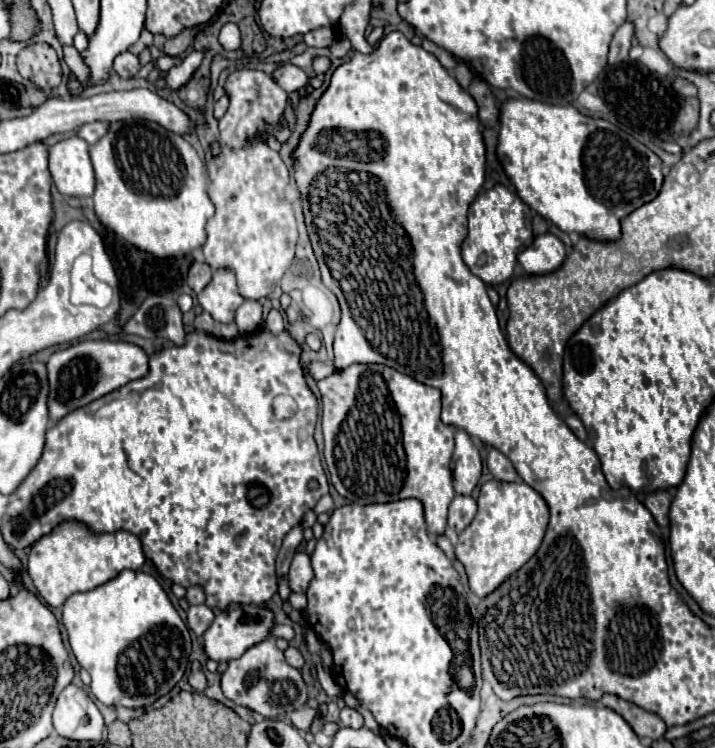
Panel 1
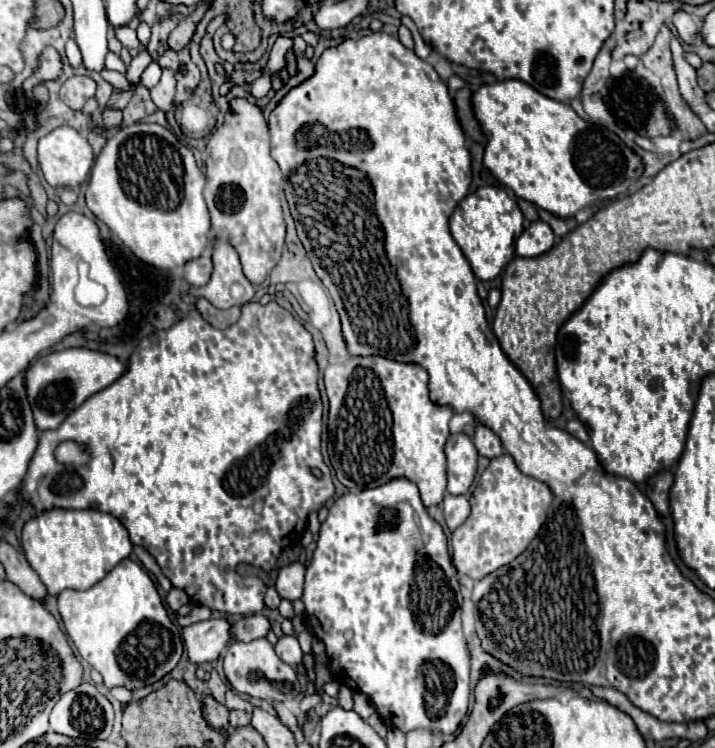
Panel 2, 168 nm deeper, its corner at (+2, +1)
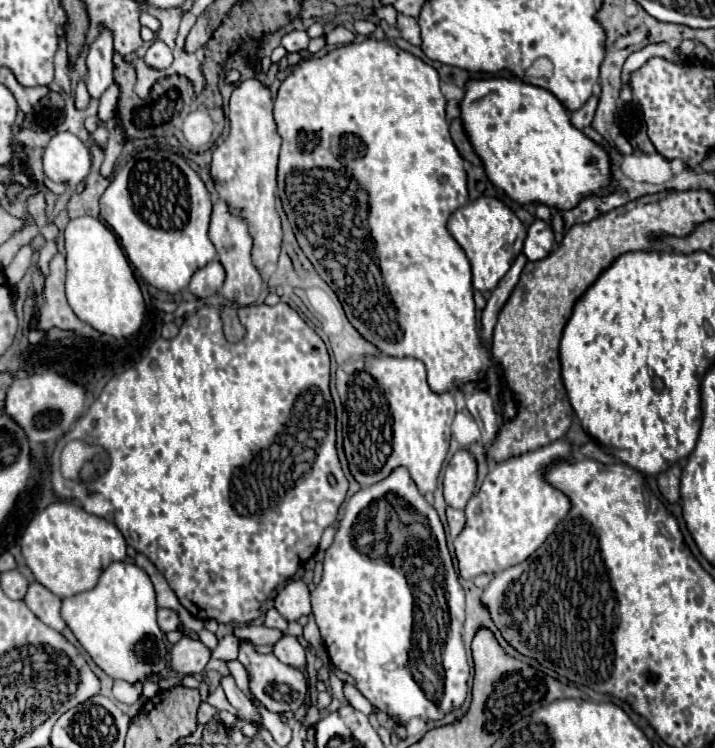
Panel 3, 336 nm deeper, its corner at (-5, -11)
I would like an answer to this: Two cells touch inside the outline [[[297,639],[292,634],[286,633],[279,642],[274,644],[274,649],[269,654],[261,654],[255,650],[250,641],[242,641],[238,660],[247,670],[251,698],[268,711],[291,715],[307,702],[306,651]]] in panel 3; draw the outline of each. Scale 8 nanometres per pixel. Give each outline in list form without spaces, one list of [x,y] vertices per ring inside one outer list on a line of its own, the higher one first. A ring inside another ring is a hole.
[[[286,633],[281,637],[279,642],[274,644],[272,654],[280,660],[282,664],[287,664],[290,668],[297,668],[297,670],[306,671],[305,666],[305,649],[297,641],[297,637]]]
[[[242,641],[238,655],[239,662],[247,670],[251,698],[258,701],[262,707],[274,713],[291,715],[303,703],[307,702],[308,681],[304,671],[282,664],[272,653],[261,654],[257,652],[250,641]]]

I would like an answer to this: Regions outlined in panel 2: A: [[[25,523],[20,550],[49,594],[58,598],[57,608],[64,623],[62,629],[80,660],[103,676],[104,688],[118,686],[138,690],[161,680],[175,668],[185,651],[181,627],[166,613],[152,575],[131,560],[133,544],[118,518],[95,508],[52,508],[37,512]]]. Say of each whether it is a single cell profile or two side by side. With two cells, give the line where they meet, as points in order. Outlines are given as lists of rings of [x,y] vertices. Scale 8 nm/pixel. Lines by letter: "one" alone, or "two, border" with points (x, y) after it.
A: two, border (129, 557), (118, 561), (90, 587), (81, 590), (63, 589), (57, 596)

